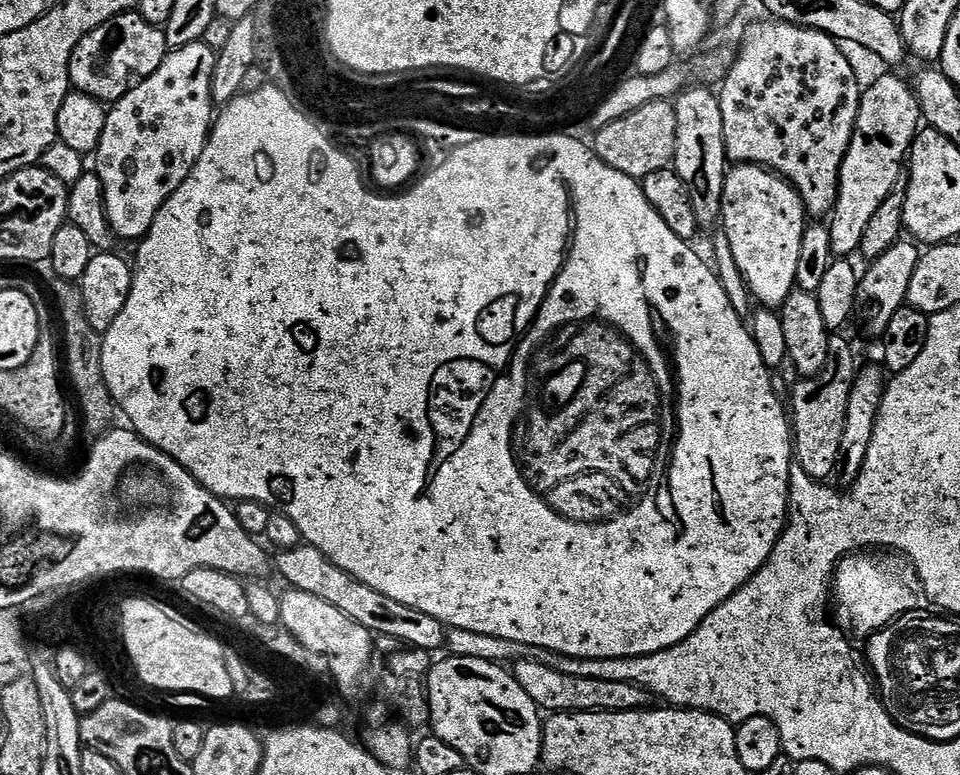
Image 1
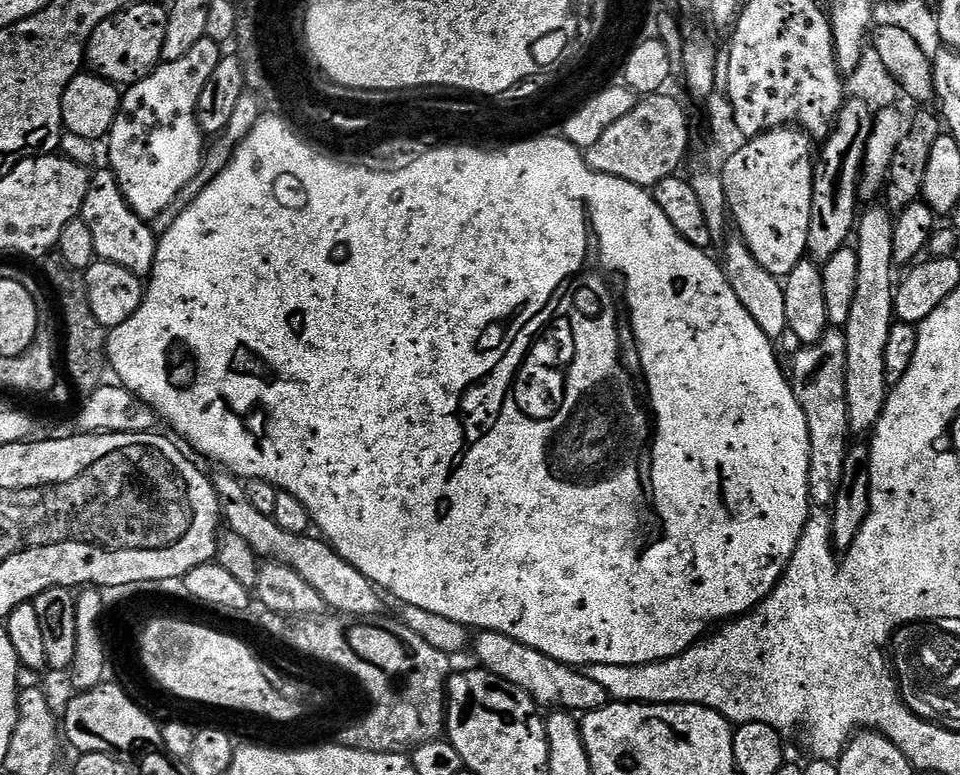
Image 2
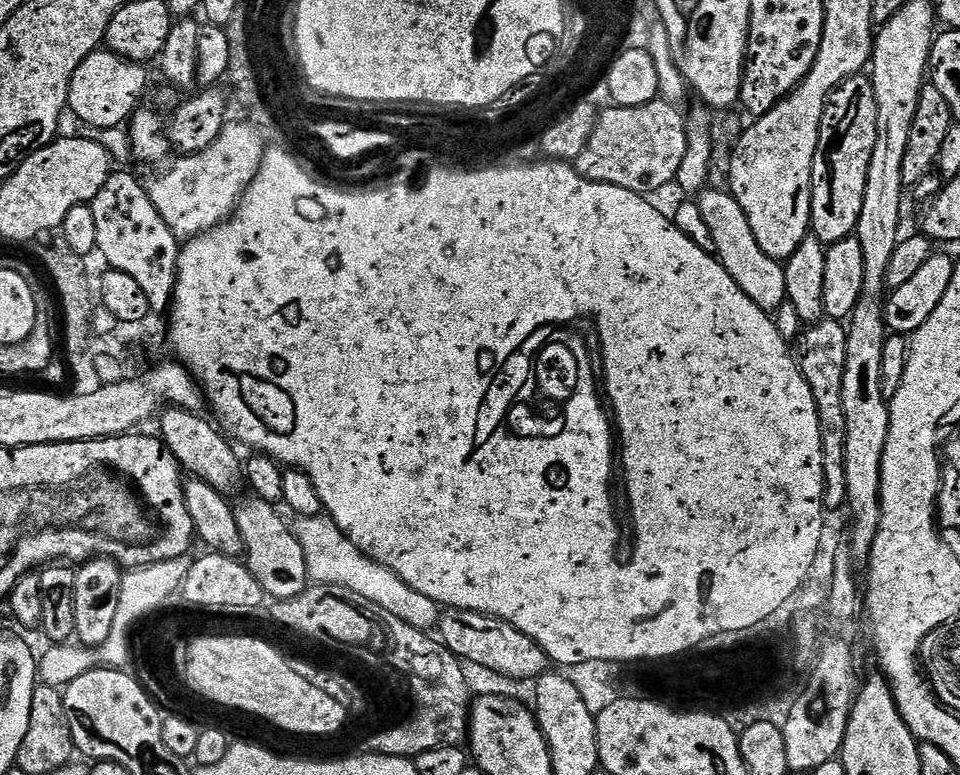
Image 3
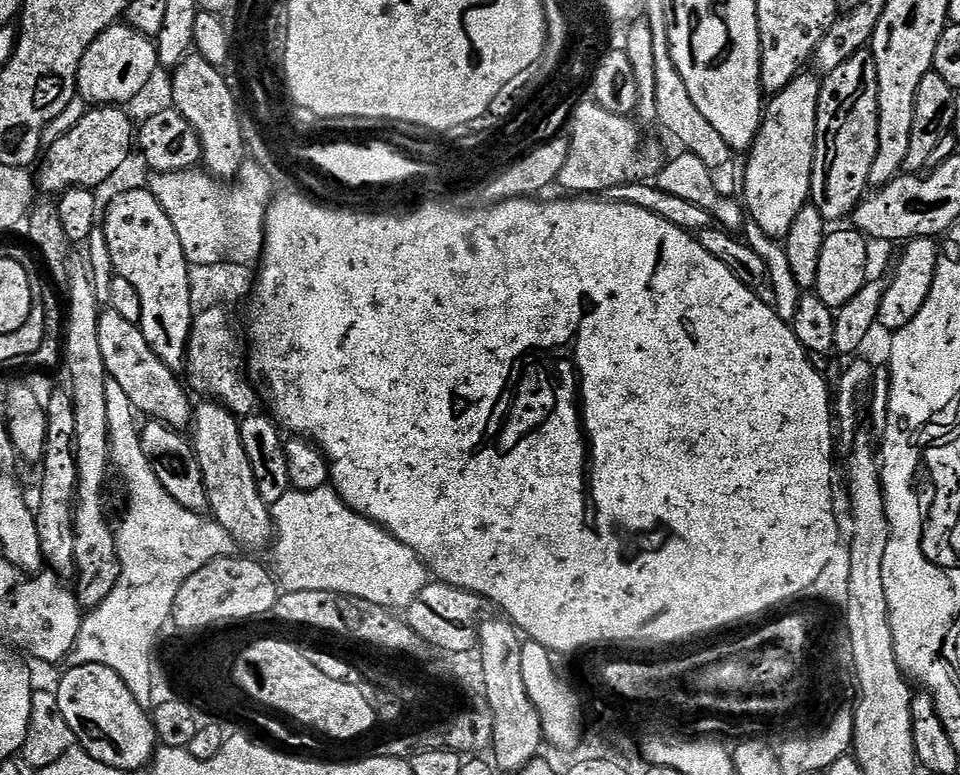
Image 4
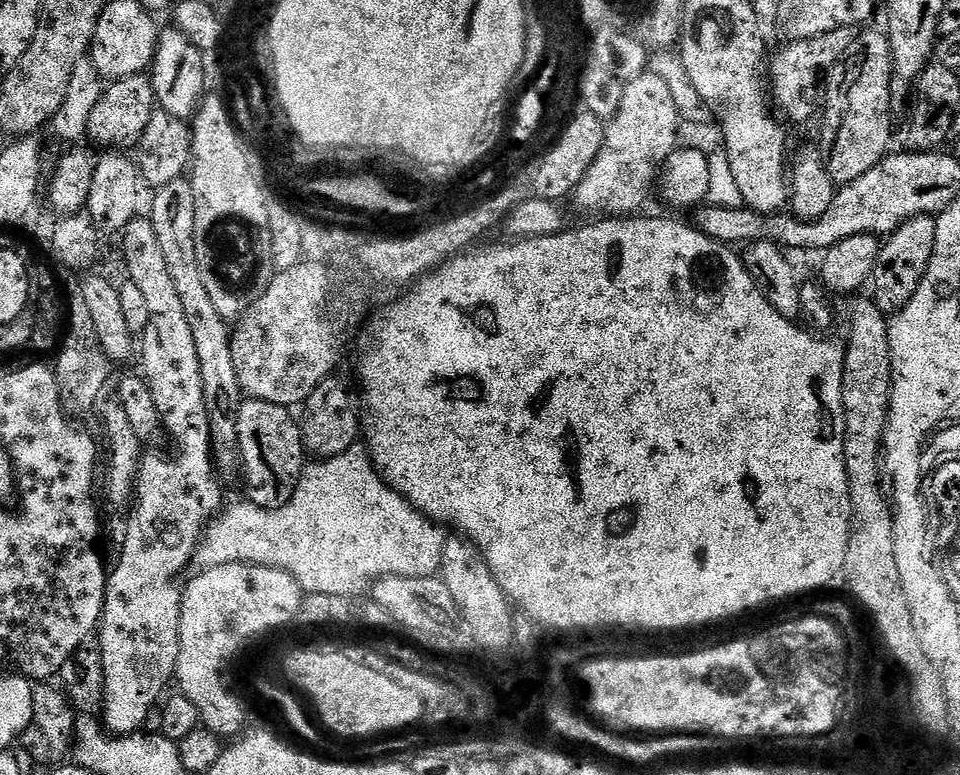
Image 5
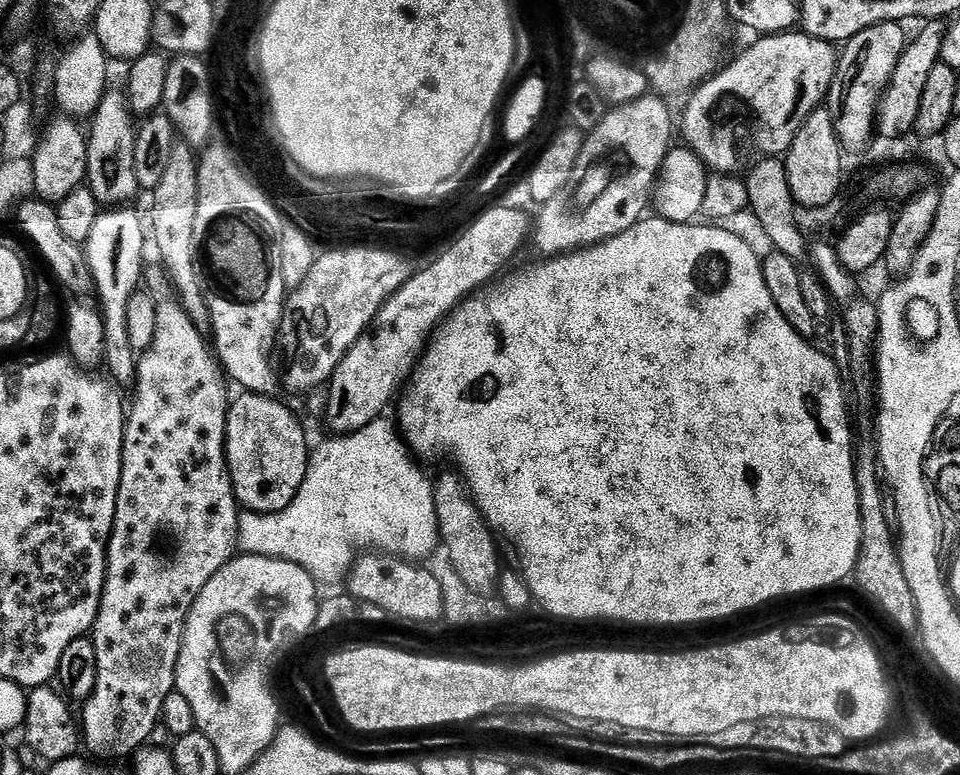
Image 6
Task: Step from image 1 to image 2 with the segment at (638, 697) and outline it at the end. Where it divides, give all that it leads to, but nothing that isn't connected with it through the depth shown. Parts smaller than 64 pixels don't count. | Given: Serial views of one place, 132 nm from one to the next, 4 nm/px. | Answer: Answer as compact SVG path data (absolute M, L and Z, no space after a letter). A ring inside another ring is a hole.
M480 632L475 637L476 656L479 667L485 672L494 674L506 682L522 689L530 699L544 710L563 710L573 714L593 712L605 708L610 703L610 697L598 682L586 678L586 674L579 667L563 664L506 634L497 632Z

